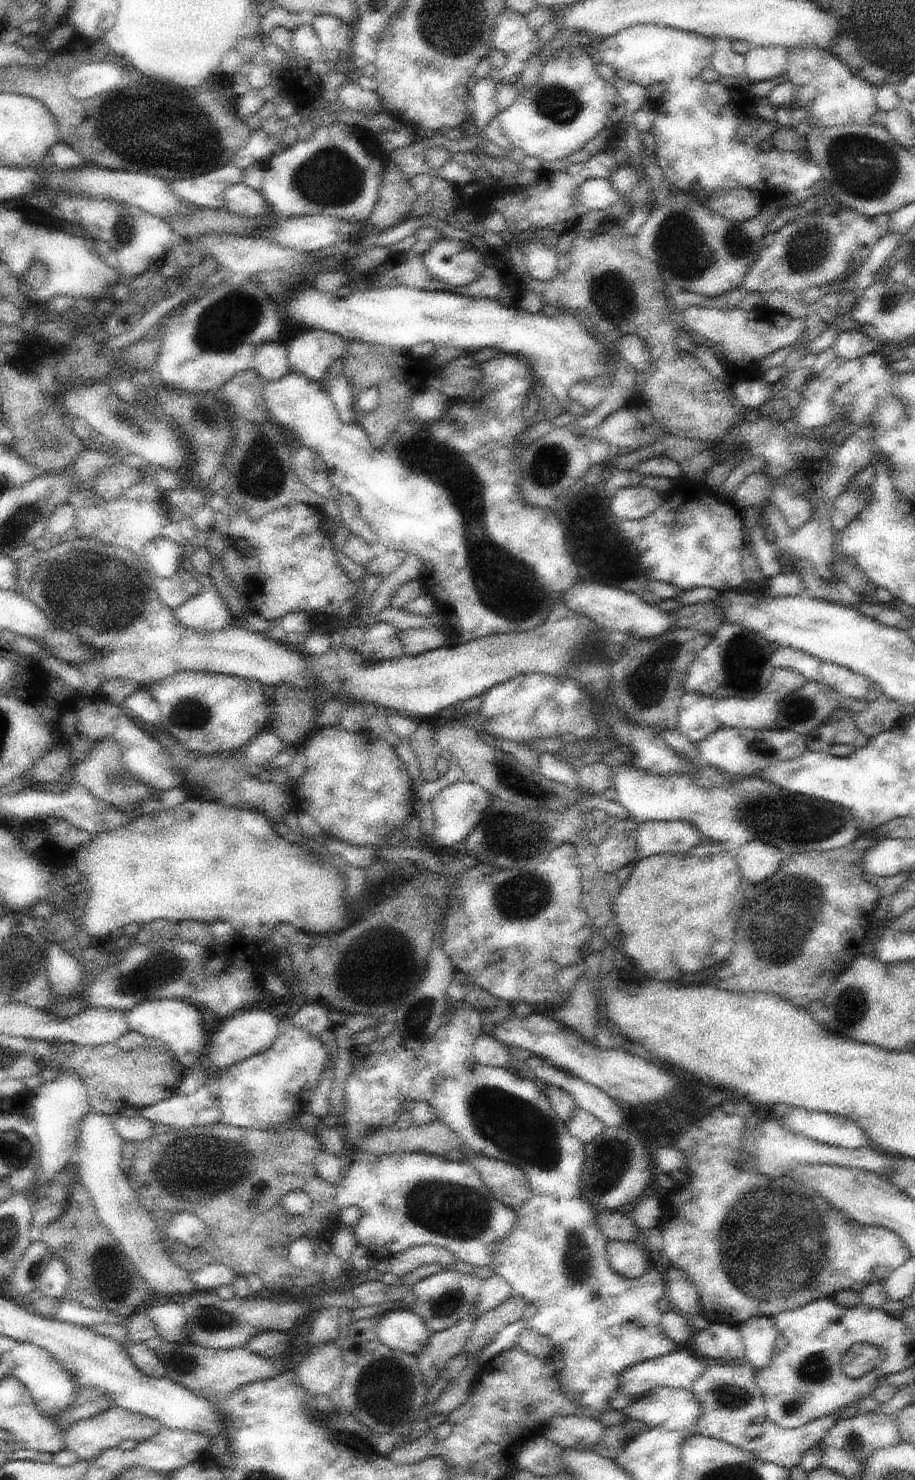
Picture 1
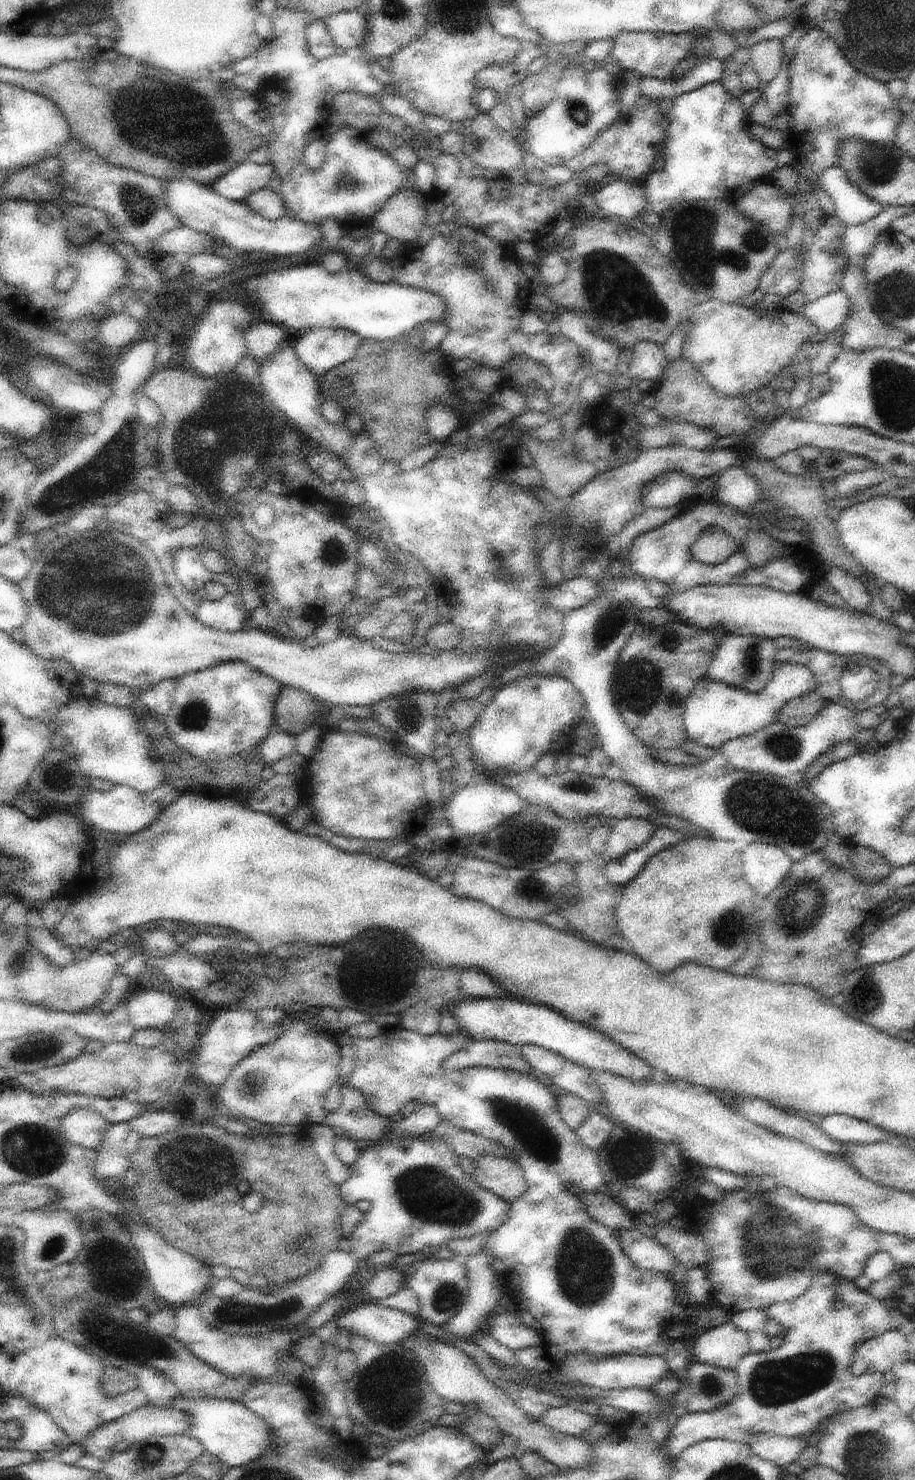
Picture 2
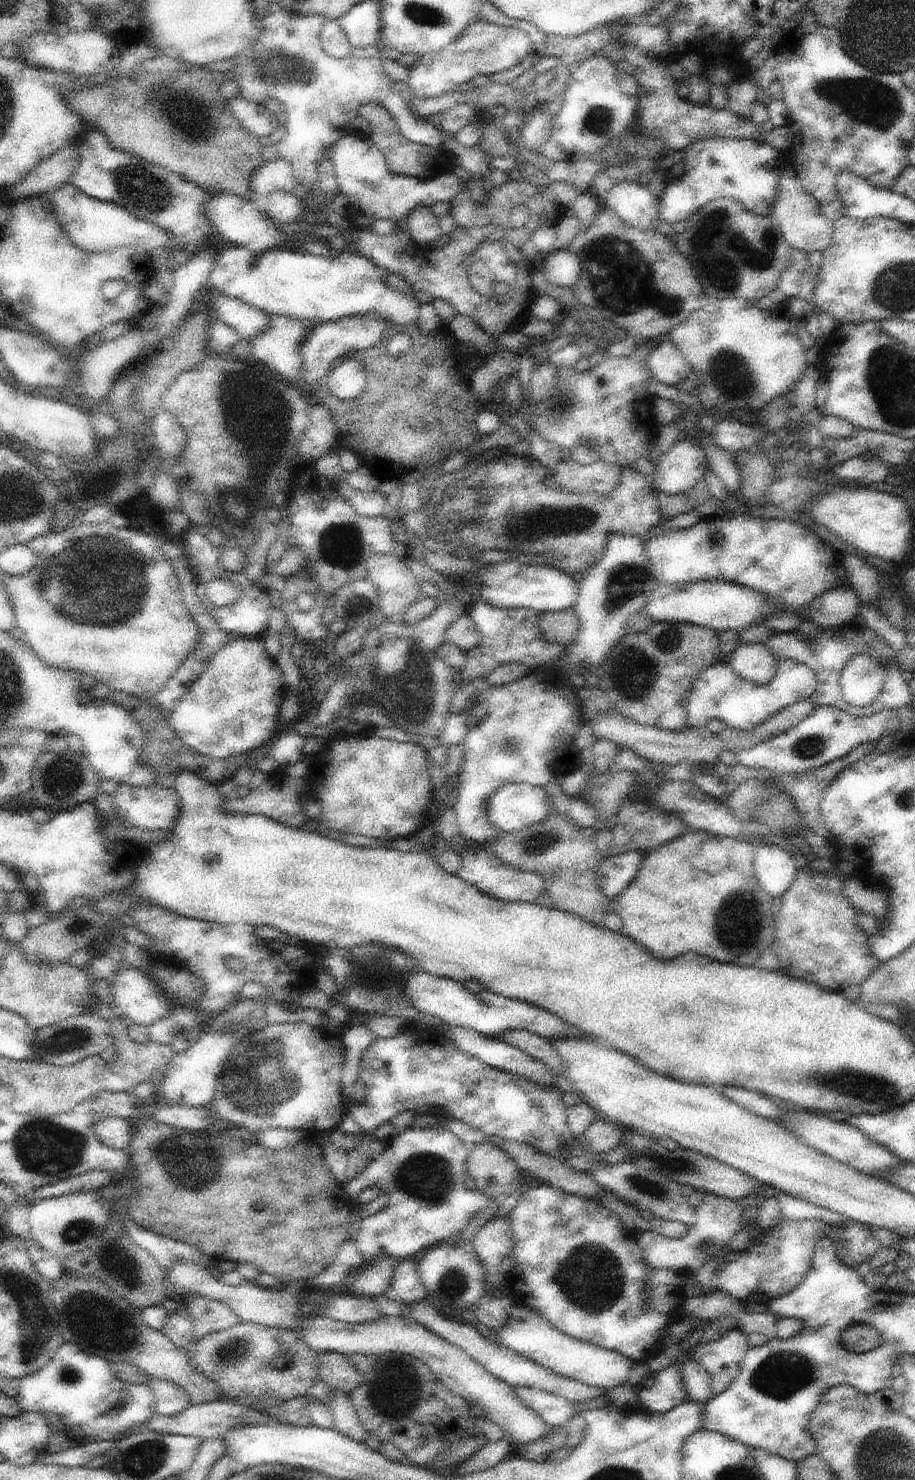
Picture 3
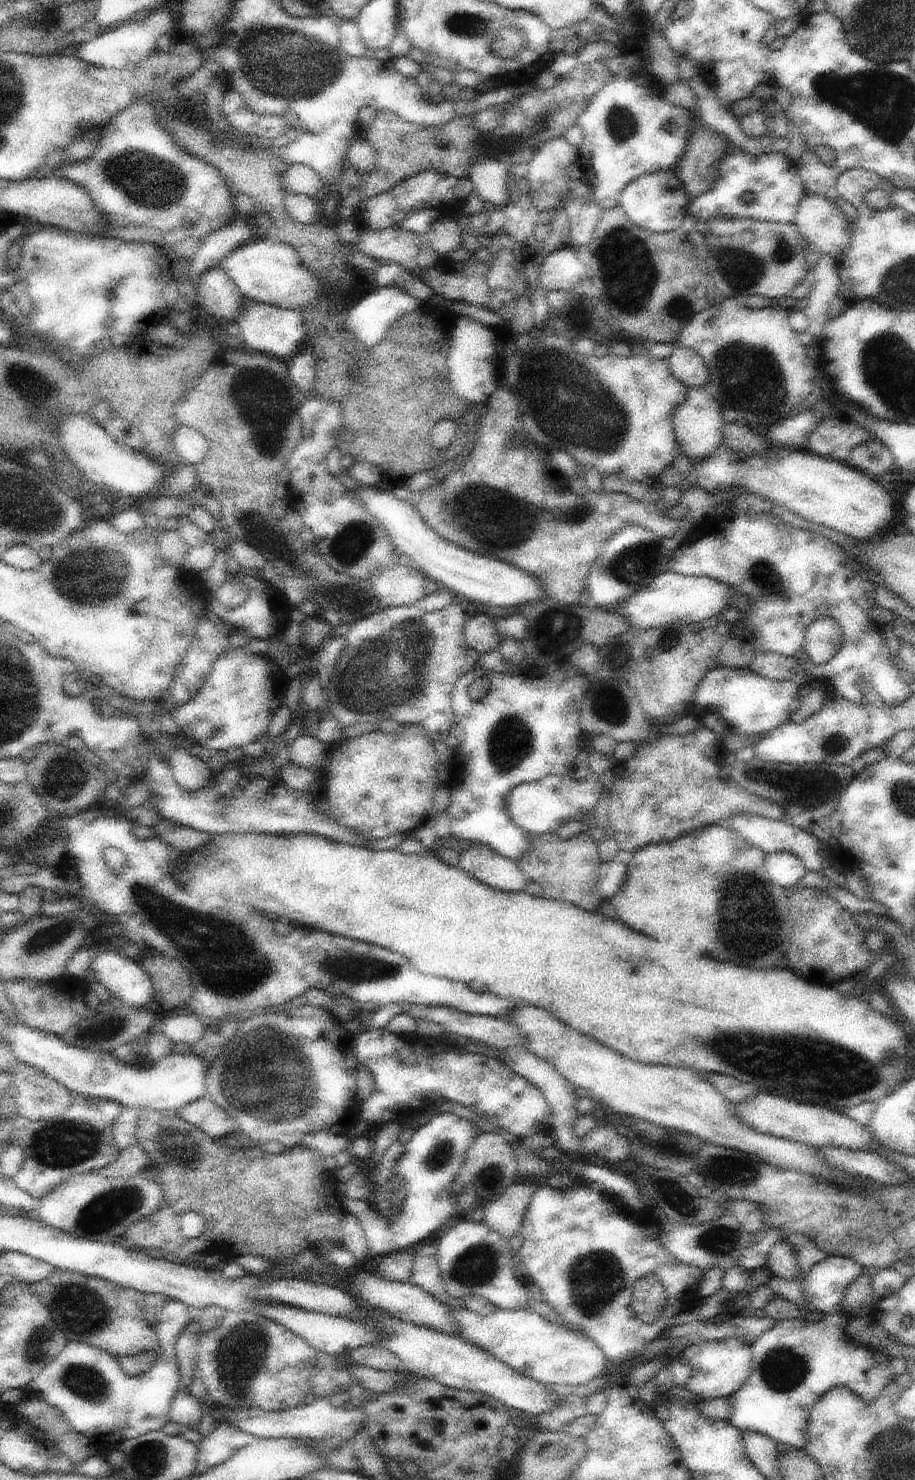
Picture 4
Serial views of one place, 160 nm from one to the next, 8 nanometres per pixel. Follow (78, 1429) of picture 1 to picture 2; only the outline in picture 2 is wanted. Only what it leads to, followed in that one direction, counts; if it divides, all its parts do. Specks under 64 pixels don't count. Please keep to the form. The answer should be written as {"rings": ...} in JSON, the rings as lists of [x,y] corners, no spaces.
{"rings":[[[149,1402],[146,1406],[124,1415],[118,1420],[109,1422],[107,1425],[102,1425],[97,1431],[94,1431],[94,1434],[90,1435],[88,1440],[83,1441],[82,1446],[86,1454],[98,1457],[105,1463],[111,1457],[111,1450],[114,1448],[114,1445],[117,1442],[122,1442],[122,1440],[128,1440],[128,1442],[133,1443],[140,1439],[148,1440],[149,1437],[190,1435],[191,1430],[191,1418],[185,1410],[174,1407],[159,1407]]]}

